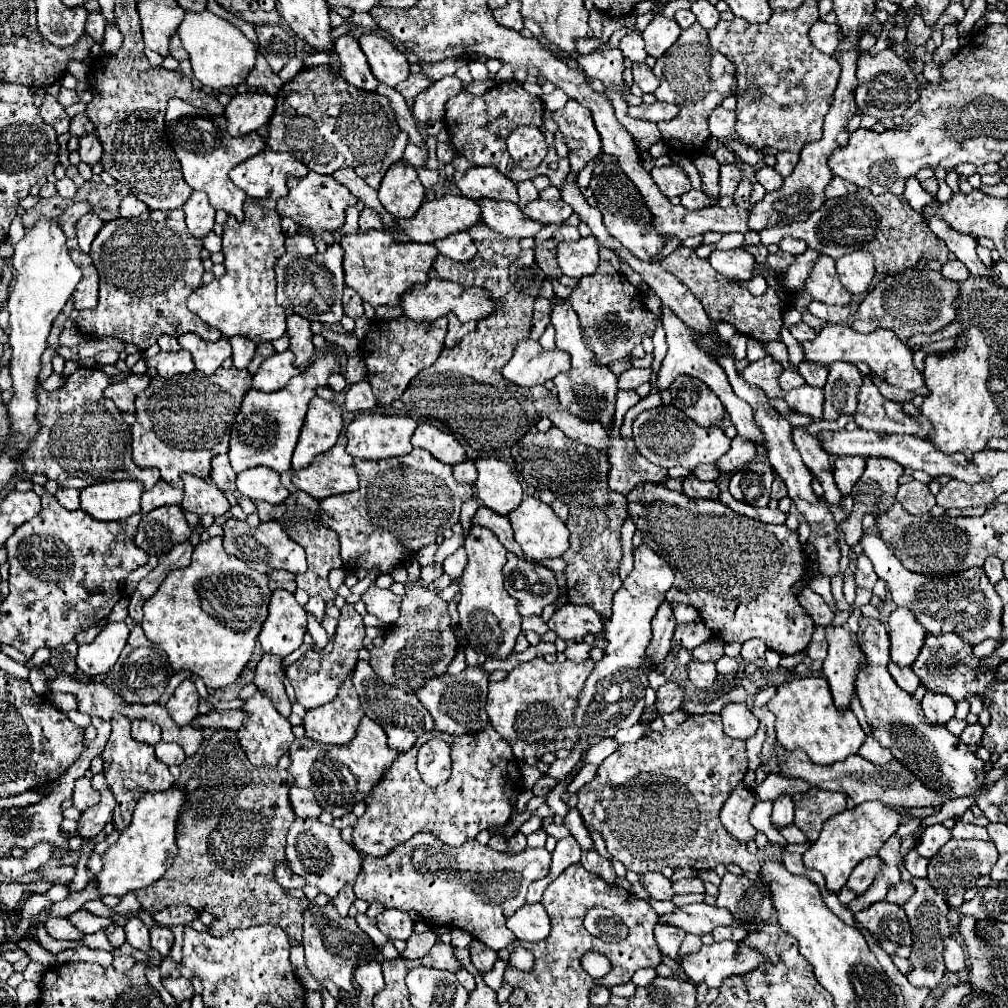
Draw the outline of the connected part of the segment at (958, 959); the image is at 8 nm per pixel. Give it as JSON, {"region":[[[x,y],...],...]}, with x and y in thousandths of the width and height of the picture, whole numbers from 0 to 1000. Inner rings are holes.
{"region":[[[943,930],[938,932],[938,943],[936,943],[936,953],[939,963],[943,965],[951,965],[955,961],[959,961],[959,951],[957,951],[957,943],[951,939],[951,936]]]}

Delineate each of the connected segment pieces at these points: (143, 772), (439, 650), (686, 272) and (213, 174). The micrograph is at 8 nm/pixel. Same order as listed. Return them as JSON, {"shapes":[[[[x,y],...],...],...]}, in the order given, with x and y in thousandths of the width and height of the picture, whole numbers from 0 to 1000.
{"shapes":[[[[118,709],[118,711],[110,711],[110,729],[108,735],[100,747],[102,753],[102,765],[104,765],[104,773],[114,789],[116,801],[112,807],[112,816],[116,824],[124,824],[130,816],[130,809],[134,803],[134,797],[144,789],[144,787],[154,787],[154,785],[166,785],[174,779],[174,771],[168,767],[166,759],[162,759],[154,747],[150,739],[132,735],[130,731],[130,715],[126,715],[126,711]]],[[[414,578],[404,584],[404,590],[398,596],[398,610],[384,622],[380,640],[368,644],[366,658],[380,676],[402,686],[412,686],[424,674],[439,670],[451,650],[453,634],[447,624],[443,598],[438,596],[432,586],[424,586]]],[[[672,245],[664,255],[660,255],[656,259],[656,265],[662,267],[664,271],[668,271],[678,283],[682,283],[688,293],[695,299],[695,303],[699,305],[701,313],[707,318],[719,318],[723,322],[727,322],[733,330],[737,332],[745,332],[749,336],[759,336],[759,338],[767,338],[767,336],[775,336],[775,322],[777,322],[777,297],[773,295],[769,285],[761,285],[761,289],[753,295],[747,295],[743,291],[743,287],[731,283],[731,279],[713,275],[713,271],[709,267],[705,267],[701,257],[693,257],[689,253],[688,247],[682,245]]],[[[170,98],[166,104],[164,132],[168,144],[172,144],[172,150],[180,160],[182,176],[188,186],[193,189],[203,189],[213,207],[221,207],[233,213],[235,219],[241,219],[241,199],[245,193],[227,180],[227,170],[243,158],[257,154],[257,150],[263,148],[261,136],[253,130],[241,136],[229,136],[225,132],[225,118],[221,114],[207,112],[201,106],[191,106],[180,98]]]]}

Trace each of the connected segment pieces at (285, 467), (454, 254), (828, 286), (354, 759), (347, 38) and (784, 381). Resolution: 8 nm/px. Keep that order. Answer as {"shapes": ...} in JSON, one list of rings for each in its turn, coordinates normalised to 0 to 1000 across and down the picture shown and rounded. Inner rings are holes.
{"shapes":[[[[324,346],[316,350],[314,356],[301,370],[291,374],[281,386],[273,390],[247,386],[247,390],[239,398],[239,406],[233,416],[233,422],[229,424],[227,455],[233,469],[239,469],[255,461],[269,463],[275,469],[289,467],[289,451],[295,441],[295,434],[305,410],[307,396],[313,392],[314,384],[324,384],[324,376],[330,370],[340,370],[338,356],[336,350],[332,350],[332,346]]],[[[457,229],[457,231],[445,233],[438,239],[432,239],[432,245],[438,253],[441,253],[449,259],[455,259],[455,261],[467,259],[473,251],[473,245],[471,245],[471,241],[469,241],[469,237],[465,235],[463,229]]],[[[813,255],[805,273],[799,279],[799,289],[820,303],[842,303],[846,299],[846,293],[836,287],[830,269],[828,259],[824,255]]],[[[360,711],[354,723],[354,731],[350,731],[350,735],[346,735],[344,739],[318,739],[309,735],[307,731],[299,731],[291,735],[287,747],[287,765],[293,771],[293,779],[309,783],[316,799],[330,811],[340,811],[350,803],[354,795],[360,795],[380,771],[380,763],[384,763],[394,751],[394,747],[386,743],[384,729],[380,727],[380,723],[366,711]]],[[[338,35],[332,41],[332,53],[338,59],[338,76],[360,90],[372,90],[376,80],[372,80],[360,51],[356,49],[356,41],[350,35]]],[[[777,366],[777,370],[773,372],[773,382],[779,386],[779,388],[785,388],[789,384],[795,384],[799,378],[797,374],[791,370],[791,366]]]]}

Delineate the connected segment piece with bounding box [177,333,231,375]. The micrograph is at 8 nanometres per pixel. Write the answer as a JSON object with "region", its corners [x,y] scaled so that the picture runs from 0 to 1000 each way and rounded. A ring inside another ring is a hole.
{"region":[[[184,330],[176,334],[178,342],[182,346],[186,346],[191,354],[191,360],[197,368],[201,368],[203,372],[209,372],[215,364],[219,364],[219,360],[229,354],[229,342],[225,338],[225,334],[219,334],[213,340],[205,340],[199,334],[195,334],[193,330]]]}

